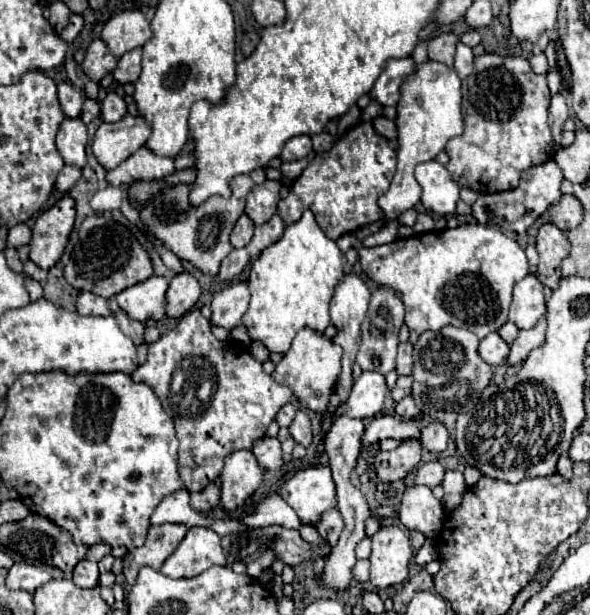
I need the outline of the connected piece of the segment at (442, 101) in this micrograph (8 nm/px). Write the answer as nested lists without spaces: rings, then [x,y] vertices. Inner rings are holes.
[[[430,59],[426,63],[420,63],[416,65],[416,71],[404,79],[396,109],[398,167],[390,189],[378,199],[378,207],[384,211],[384,221],[394,221],[398,215],[420,201],[420,185],[414,179],[414,167],[418,163],[434,159],[452,137],[458,137],[464,131],[460,109],[460,77],[444,63]]]

